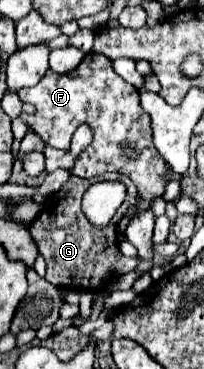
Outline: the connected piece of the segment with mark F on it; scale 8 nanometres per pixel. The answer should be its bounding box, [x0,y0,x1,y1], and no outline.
[18,53,166,201]

